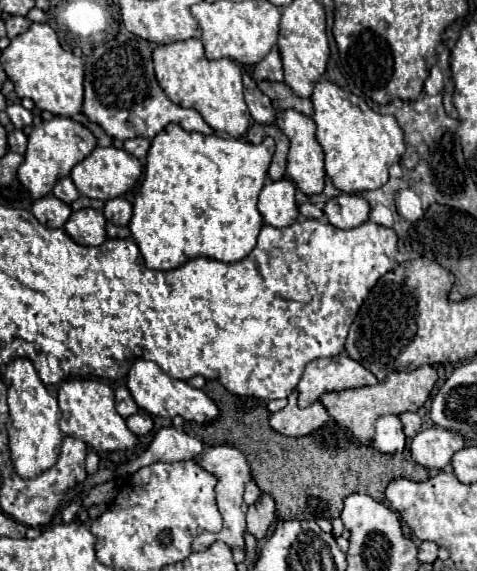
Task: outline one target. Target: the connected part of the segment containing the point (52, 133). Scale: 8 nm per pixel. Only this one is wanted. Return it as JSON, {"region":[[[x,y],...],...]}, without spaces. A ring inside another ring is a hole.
{"region":[[[55,116],[51,120],[43,120],[41,124],[33,126],[33,132],[29,134],[25,160],[17,170],[17,178],[35,200],[43,198],[43,196],[51,194],[55,182],[59,178],[69,176],[73,166],[77,162],[81,162],[85,156],[89,156],[95,146],[97,146],[95,136],[79,122],[73,122],[71,118],[65,118],[65,116]]]}

